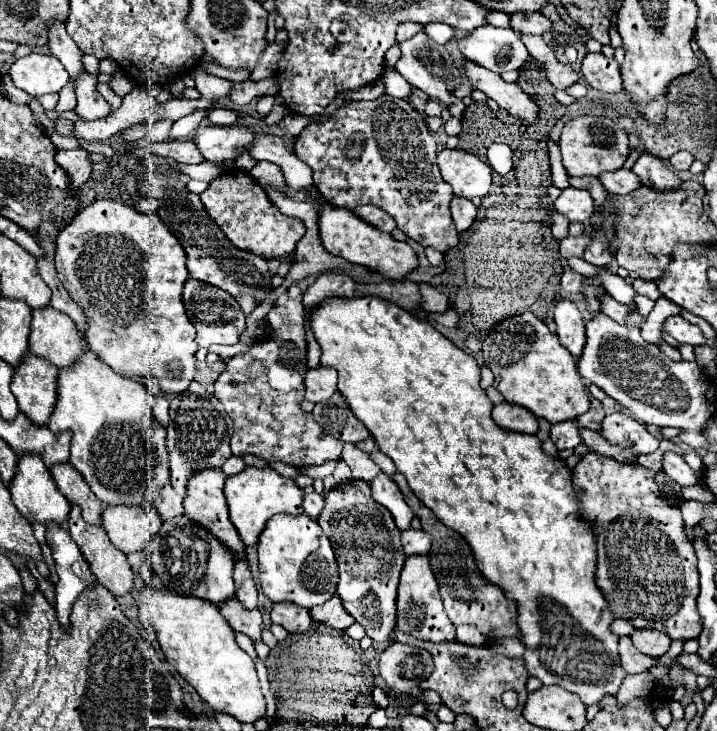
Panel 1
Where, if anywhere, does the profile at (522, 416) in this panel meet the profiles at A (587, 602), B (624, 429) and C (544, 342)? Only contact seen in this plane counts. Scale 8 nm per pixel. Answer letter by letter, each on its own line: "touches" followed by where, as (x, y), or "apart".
A: touches (506, 428)
B: apart
C: touches (522, 406)

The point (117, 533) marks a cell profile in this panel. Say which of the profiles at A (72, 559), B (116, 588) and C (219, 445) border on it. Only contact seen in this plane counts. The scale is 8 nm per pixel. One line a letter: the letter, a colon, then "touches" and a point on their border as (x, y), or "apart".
A: apart
B: touches (112, 542)
C: apart

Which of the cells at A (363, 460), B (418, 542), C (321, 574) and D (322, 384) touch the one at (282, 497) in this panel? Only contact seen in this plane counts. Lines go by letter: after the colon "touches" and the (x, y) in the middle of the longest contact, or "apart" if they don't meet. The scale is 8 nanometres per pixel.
A: apart
B: apart
C: touches (272, 516)
D: apart

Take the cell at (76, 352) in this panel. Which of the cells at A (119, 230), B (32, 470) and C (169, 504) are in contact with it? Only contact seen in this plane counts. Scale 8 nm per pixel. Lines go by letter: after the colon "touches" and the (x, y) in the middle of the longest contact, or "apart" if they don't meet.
A: touches (85, 340)
B: apart
C: apart

